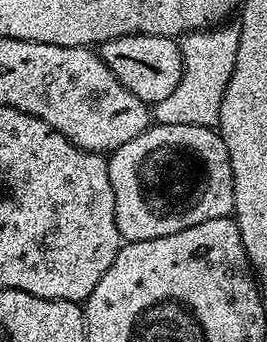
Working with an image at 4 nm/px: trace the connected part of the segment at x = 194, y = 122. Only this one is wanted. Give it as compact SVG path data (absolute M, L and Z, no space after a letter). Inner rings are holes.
M212 26L201 32L189 32L182 37L183 49L183 78L177 84L177 90L169 94L160 104L154 105L153 116L158 123L169 126L205 126L215 128L222 112L222 99L229 86L229 78L233 78L233 68L237 66L237 52L239 46L239 29L232 26Z

